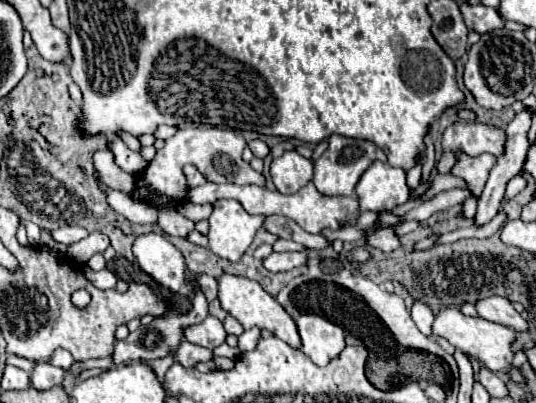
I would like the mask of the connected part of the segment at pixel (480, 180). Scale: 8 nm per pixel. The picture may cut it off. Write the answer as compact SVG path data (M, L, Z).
M481 154L481 158L461 158L461 162L453 166L451 174L465 178L469 190L479 196L485 186L485 178L489 176L489 170L493 168L493 162L497 162L493 154Z

